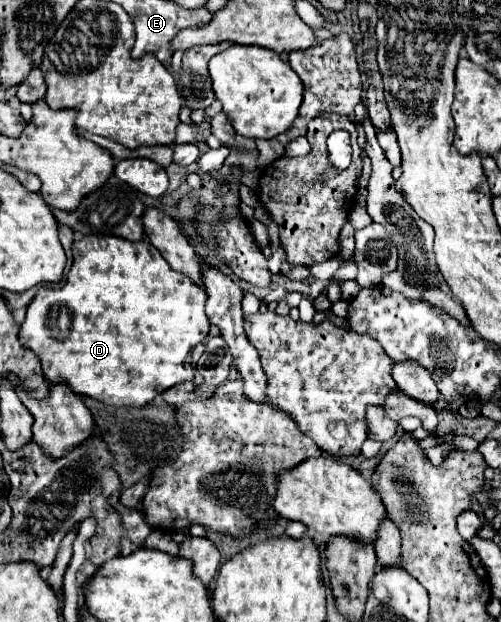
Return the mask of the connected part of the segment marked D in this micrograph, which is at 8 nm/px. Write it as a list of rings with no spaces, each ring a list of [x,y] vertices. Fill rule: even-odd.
[[[87,235],[81,241],[73,243],[73,267],[65,279],[65,283],[61,287],[41,287],[35,295],[35,299],[31,301],[31,305],[27,307],[27,317],[21,325],[21,341],[25,347],[33,349],[37,353],[37,357],[41,359],[43,365],[43,373],[47,377],[47,381],[57,383],[63,381],[67,383],[77,395],[87,395],[93,399],[99,399],[107,405],[115,405],[115,407],[123,407],[123,405],[135,405],[141,407],[149,401],[153,401],[155,395],[163,393],[165,389],[183,383],[183,381],[191,381],[193,379],[193,363],[191,363],[191,351],[195,349],[195,345],[199,345],[207,331],[209,331],[209,321],[205,315],[205,303],[207,303],[207,293],[201,285],[193,283],[189,277],[185,277],[183,273],[171,269],[171,265],[163,259],[163,255],[147,241],[127,241],[123,237],[115,237],[115,235]],[[61,307],[65,307],[71,315],[71,325],[69,329],[59,329],[57,321],[59,321],[59,311]],[[63,357],[75,357],[73,363],[59,363]]]

